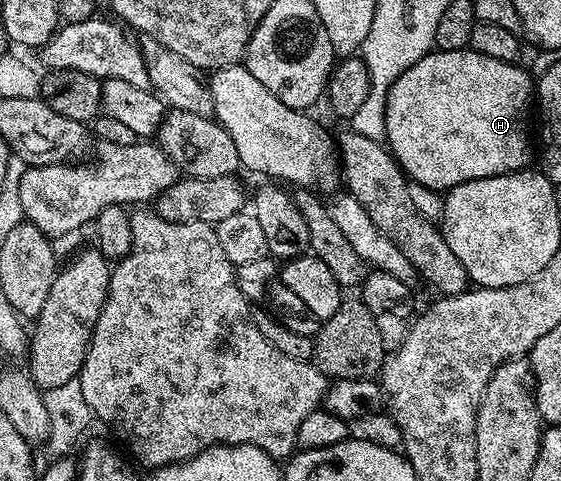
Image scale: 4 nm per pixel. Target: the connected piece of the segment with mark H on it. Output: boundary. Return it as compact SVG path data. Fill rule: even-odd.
M434 49L415 61L415 65L391 85L385 118L387 146L406 176L412 182L427 185L427 189L444 193L467 181L526 170L530 163L529 131L525 122L535 99L535 79L523 68L515 63L495 61L495 57L483 57L483 53L472 49Z

